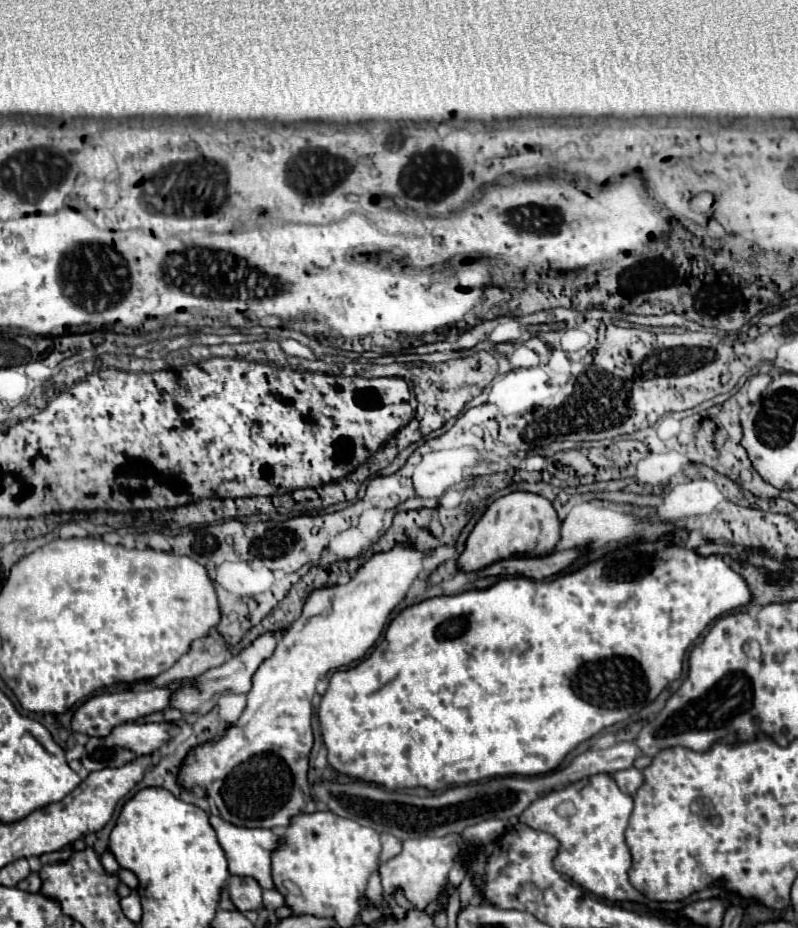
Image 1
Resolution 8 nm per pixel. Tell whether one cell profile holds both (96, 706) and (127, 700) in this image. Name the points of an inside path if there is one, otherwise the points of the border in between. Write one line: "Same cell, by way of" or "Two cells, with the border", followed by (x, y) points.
Same cell, by way of (110, 700)

